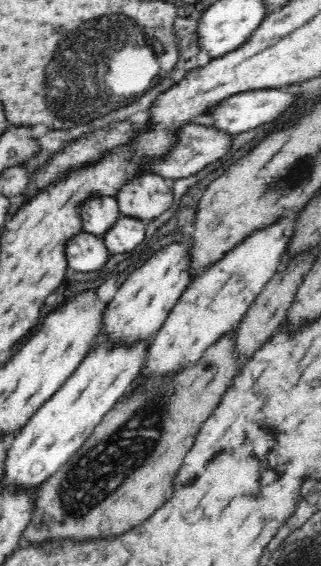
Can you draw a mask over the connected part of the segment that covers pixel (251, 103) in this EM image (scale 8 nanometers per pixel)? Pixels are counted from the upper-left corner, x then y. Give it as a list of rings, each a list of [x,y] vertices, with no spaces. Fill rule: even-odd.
[[[280,88],[245,91],[219,102],[206,115],[217,130],[239,134],[275,120],[293,104],[293,98],[294,94],[281,92]]]

